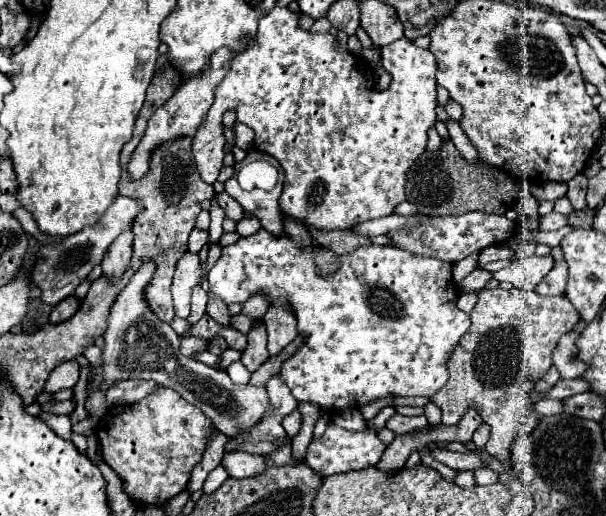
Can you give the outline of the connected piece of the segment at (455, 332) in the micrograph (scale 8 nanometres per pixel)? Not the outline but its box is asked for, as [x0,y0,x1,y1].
[207,229,469,411]

